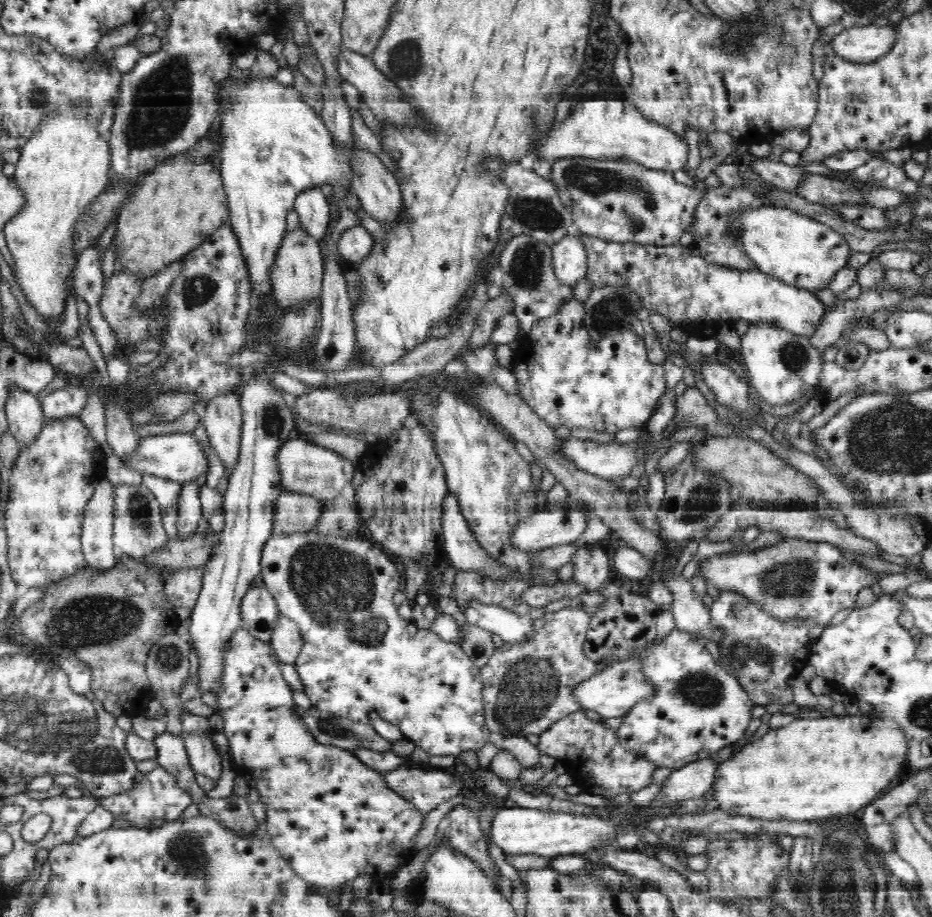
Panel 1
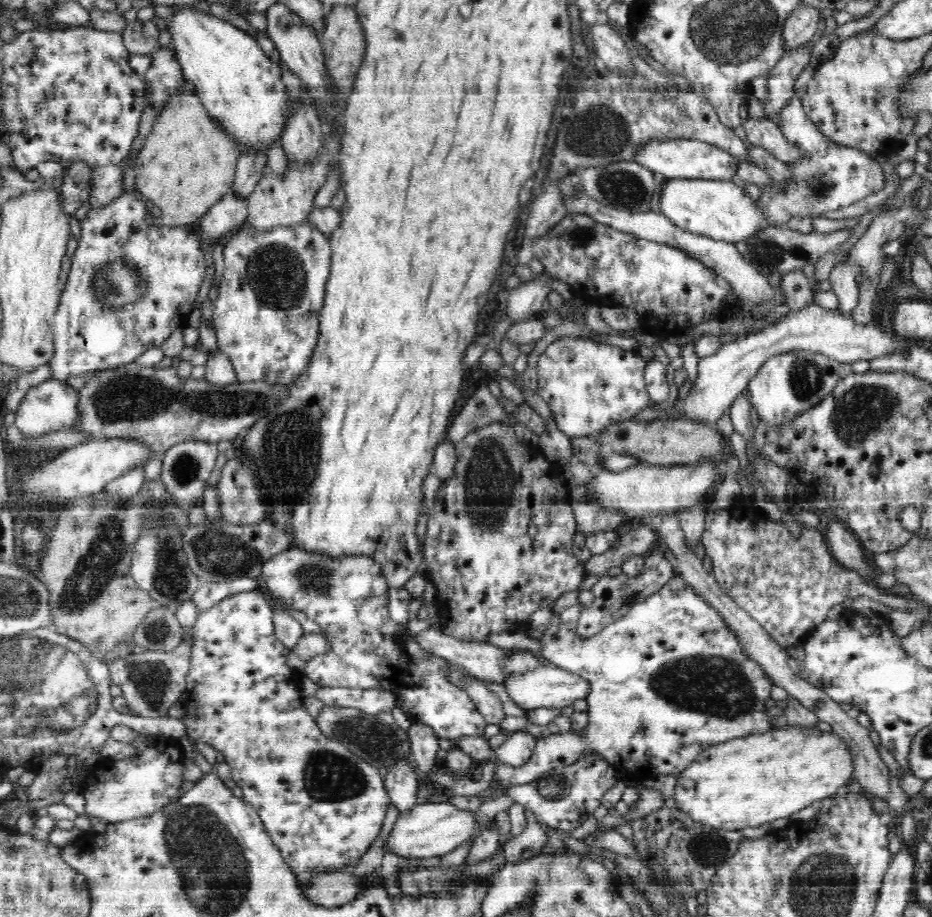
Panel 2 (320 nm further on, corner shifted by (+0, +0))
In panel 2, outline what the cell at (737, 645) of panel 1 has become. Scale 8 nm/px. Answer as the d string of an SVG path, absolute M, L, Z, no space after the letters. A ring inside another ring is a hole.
M728 509L709 510L705 517L705 530L701 537L706 555L710 556L716 583L722 593L730 596L734 603L750 614L774 642L784 646L804 644L808 632L818 624L827 620L828 611L835 605L842 604L846 598L855 599L857 596L866 596L876 602L895 609L908 609L912 604L905 597L895 597L874 582L870 583L858 574L848 574L846 567L840 568L826 548L825 534L817 527L805 527L798 538L792 537L784 523L772 520L736 520L728 514Z

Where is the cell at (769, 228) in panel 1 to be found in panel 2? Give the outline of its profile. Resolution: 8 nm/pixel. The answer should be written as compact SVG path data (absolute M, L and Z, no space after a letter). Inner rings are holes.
M666 179L658 186L657 200L660 200L660 212L676 226L714 240L736 244L774 227L756 201L731 180Z

